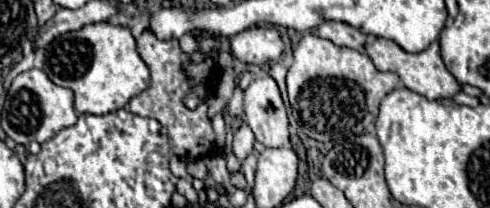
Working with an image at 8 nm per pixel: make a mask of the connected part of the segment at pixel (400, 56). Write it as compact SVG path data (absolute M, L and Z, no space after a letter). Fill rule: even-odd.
M373 37L363 47L363 53L367 53L371 57L373 65L379 71L397 73L407 89L425 95L427 99L445 99L445 97L453 97L459 91L459 83L455 81L455 77L443 65L443 59L439 55L439 43L433 43L431 47L427 47L421 53L407 53L395 41L389 41L389 39L383 39L383 37Z

